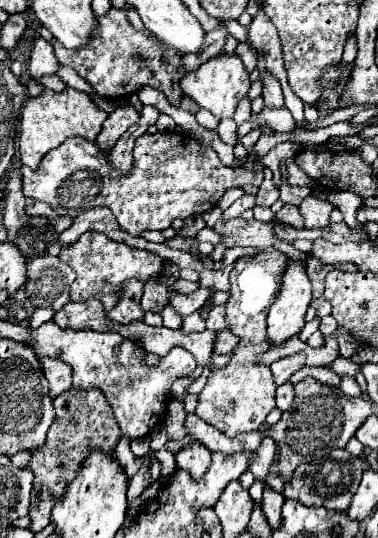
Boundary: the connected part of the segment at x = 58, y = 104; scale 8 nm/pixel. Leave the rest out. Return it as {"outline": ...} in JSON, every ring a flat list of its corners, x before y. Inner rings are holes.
{"outline":[[64,88,62,92,44,90,36,98,28,98,22,108,20,118,20,136,18,136,18,152,20,160,28,168,38,168,40,160,52,148,58,148,70,136,82,136,94,140,90,136,98,136,98,128,102,128,102,120,106,120,106,112,94,106,86,92,78,92,74,88]]}

